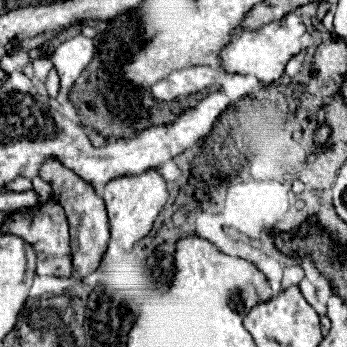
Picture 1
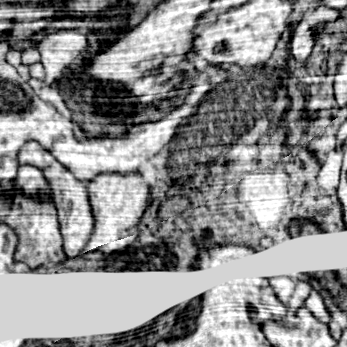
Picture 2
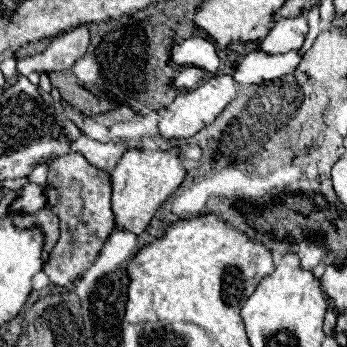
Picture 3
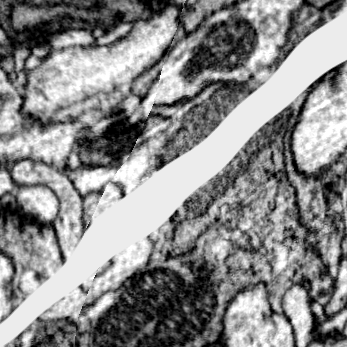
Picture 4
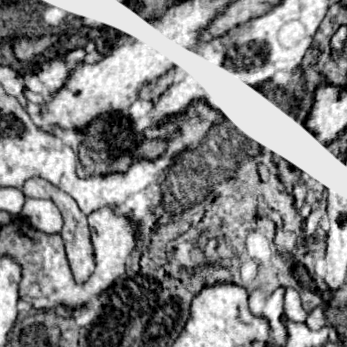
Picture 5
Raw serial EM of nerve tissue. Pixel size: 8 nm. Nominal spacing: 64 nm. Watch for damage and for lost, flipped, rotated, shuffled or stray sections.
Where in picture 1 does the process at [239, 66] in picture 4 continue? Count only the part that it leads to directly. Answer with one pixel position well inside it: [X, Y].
[264, 53]

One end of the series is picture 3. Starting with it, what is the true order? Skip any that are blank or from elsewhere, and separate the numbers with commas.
3, 1, 2, 5, 4

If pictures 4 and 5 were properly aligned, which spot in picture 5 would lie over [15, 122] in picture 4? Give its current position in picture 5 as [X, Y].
[21, 143]

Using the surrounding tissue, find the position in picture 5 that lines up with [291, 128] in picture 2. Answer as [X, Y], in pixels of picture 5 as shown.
[316, 128]

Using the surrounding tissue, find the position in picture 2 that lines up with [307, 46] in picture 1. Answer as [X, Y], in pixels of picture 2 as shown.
[291, 22]

